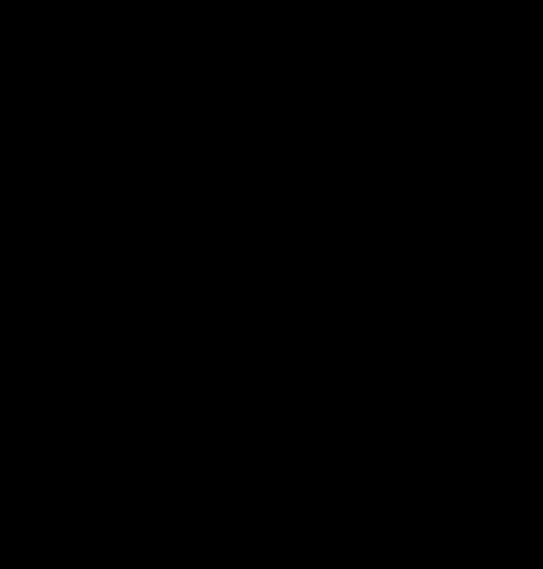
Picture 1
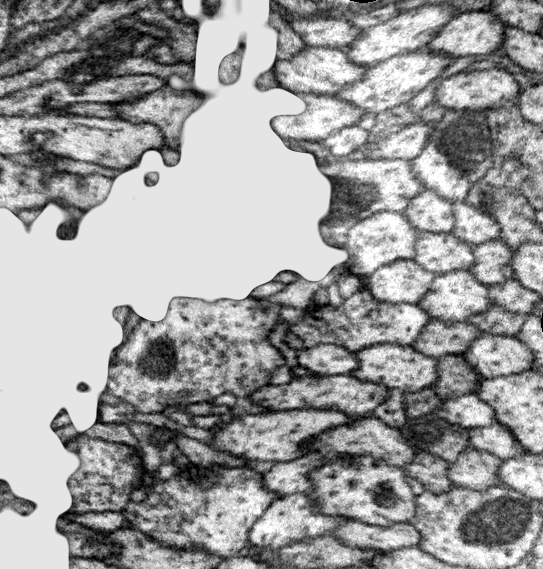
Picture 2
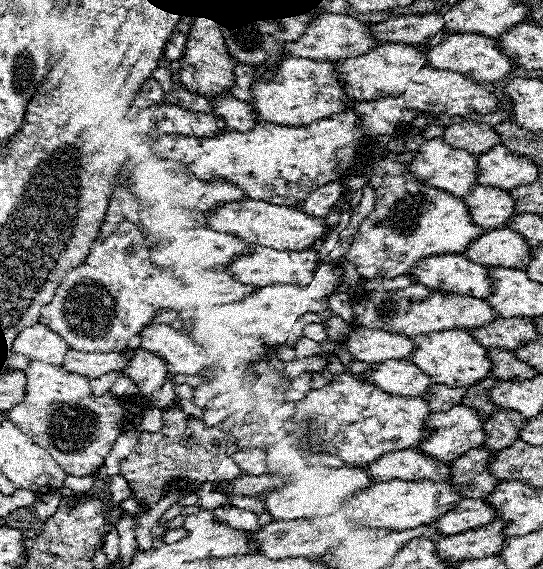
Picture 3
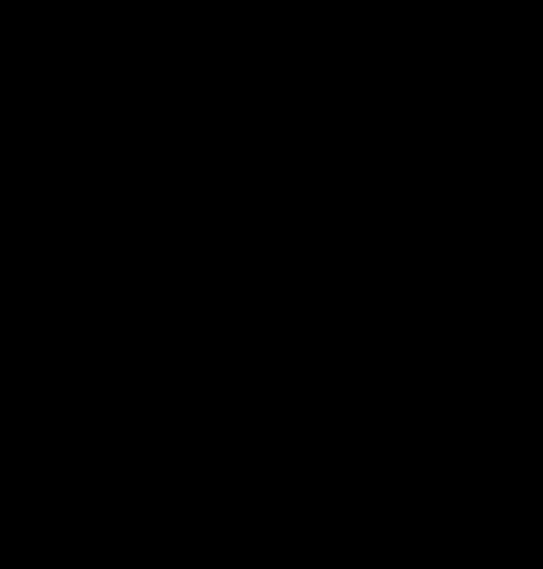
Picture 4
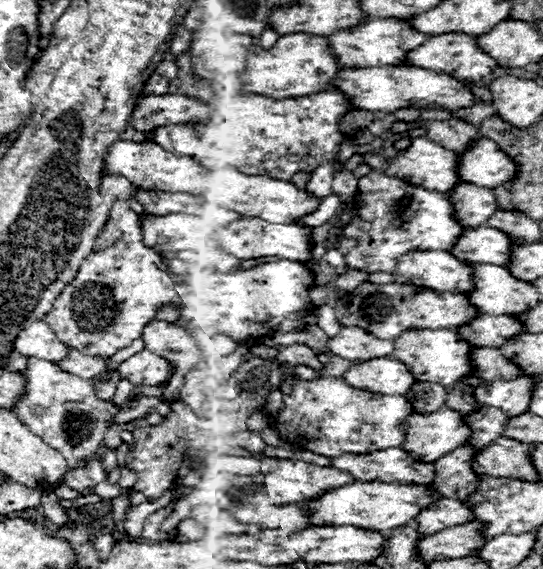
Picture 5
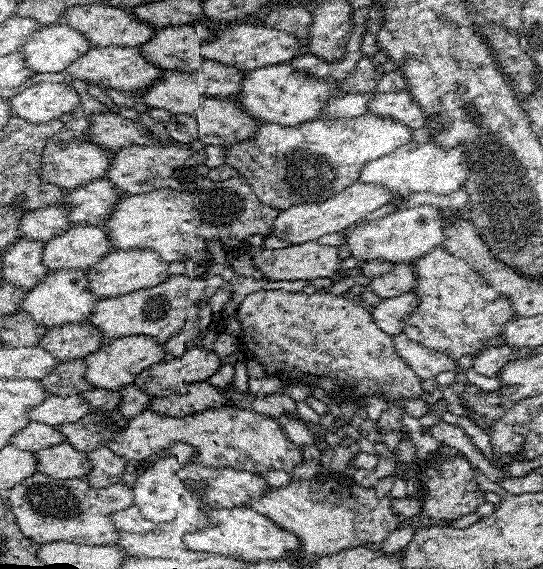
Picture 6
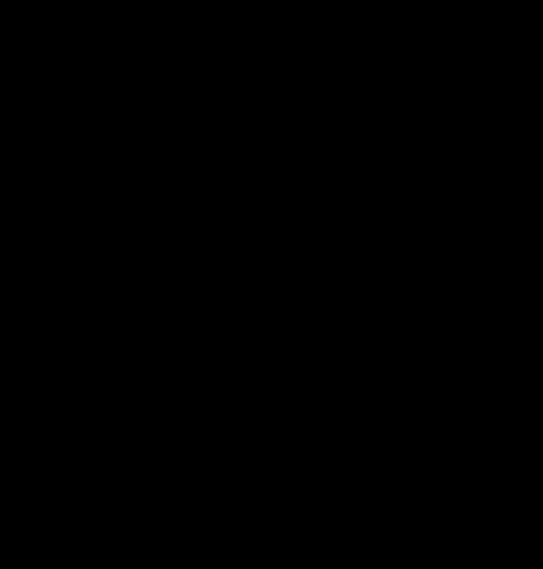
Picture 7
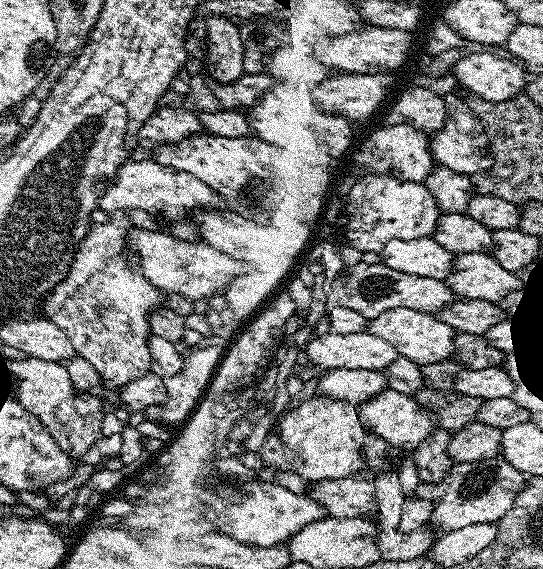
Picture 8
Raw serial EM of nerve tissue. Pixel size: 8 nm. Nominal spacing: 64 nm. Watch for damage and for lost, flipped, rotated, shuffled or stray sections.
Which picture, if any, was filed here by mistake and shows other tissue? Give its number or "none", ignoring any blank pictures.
none

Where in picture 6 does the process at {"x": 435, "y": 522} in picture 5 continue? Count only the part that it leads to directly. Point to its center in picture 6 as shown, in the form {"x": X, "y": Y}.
{"x": 129, "y": 520}

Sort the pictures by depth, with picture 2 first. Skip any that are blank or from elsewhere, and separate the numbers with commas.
2, 6, 8, 5, 3

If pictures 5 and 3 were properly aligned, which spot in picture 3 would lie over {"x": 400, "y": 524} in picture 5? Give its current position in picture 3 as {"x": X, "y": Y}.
{"x": 408, "y": 525}

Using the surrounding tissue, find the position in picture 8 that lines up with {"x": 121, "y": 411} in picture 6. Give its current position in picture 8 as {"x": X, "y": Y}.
{"x": 407, "y": 384}

